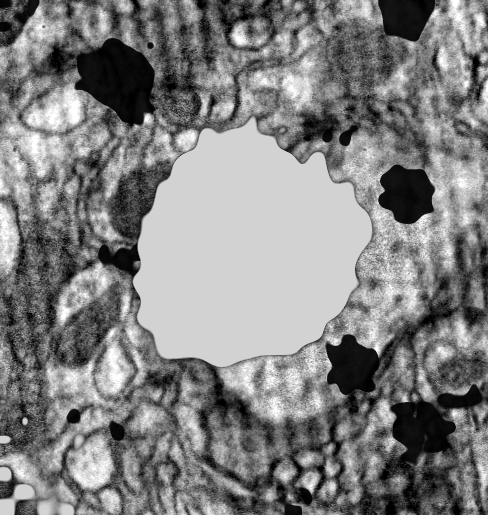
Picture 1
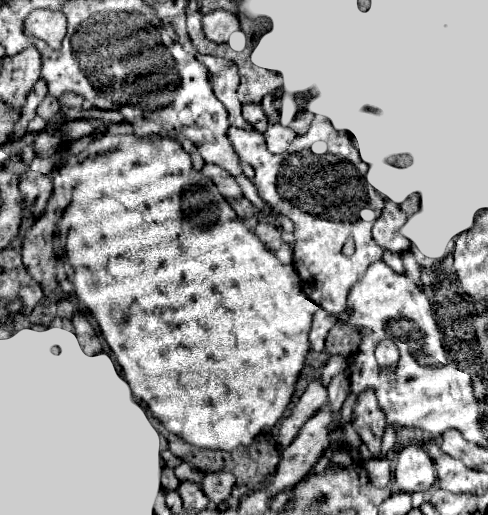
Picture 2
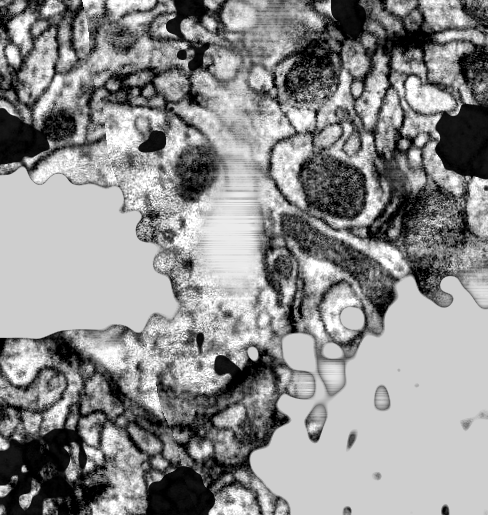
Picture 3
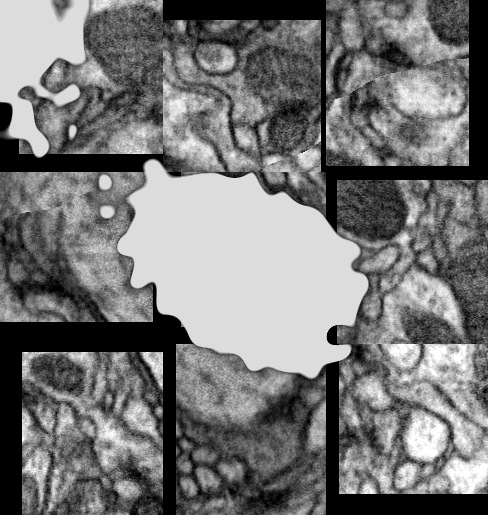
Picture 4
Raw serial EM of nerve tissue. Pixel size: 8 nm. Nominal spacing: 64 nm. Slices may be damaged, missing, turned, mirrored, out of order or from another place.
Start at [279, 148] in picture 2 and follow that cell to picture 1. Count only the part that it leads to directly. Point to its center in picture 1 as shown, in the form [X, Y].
[186, 143]

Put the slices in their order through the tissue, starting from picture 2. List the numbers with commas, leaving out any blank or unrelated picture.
2, 4, 1, 3

